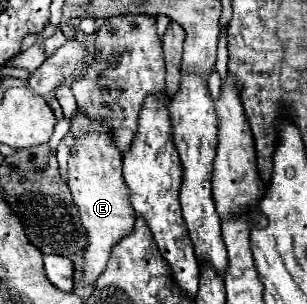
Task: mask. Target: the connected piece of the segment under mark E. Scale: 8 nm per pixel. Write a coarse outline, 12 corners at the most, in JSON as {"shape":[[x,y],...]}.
{"shape":[[70,120],[66,180],[88,232],[84,282],[132,232],[112,128]]}

